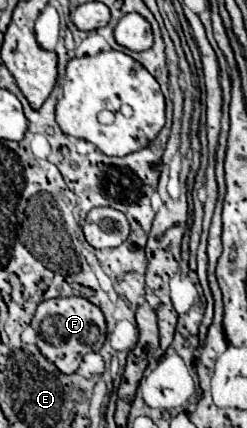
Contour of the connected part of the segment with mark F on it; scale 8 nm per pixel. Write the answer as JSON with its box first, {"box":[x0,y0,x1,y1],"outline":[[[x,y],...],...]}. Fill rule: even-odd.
{"box":[32,296,106,374],"outline":[[[82,296],[44,300],[32,318],[32,328],[38,332],[36,344],[42,354],[64,374],[76,372],[82,358],[88,352],[98,352],[106,340],[106,322],[102,310]]]}

